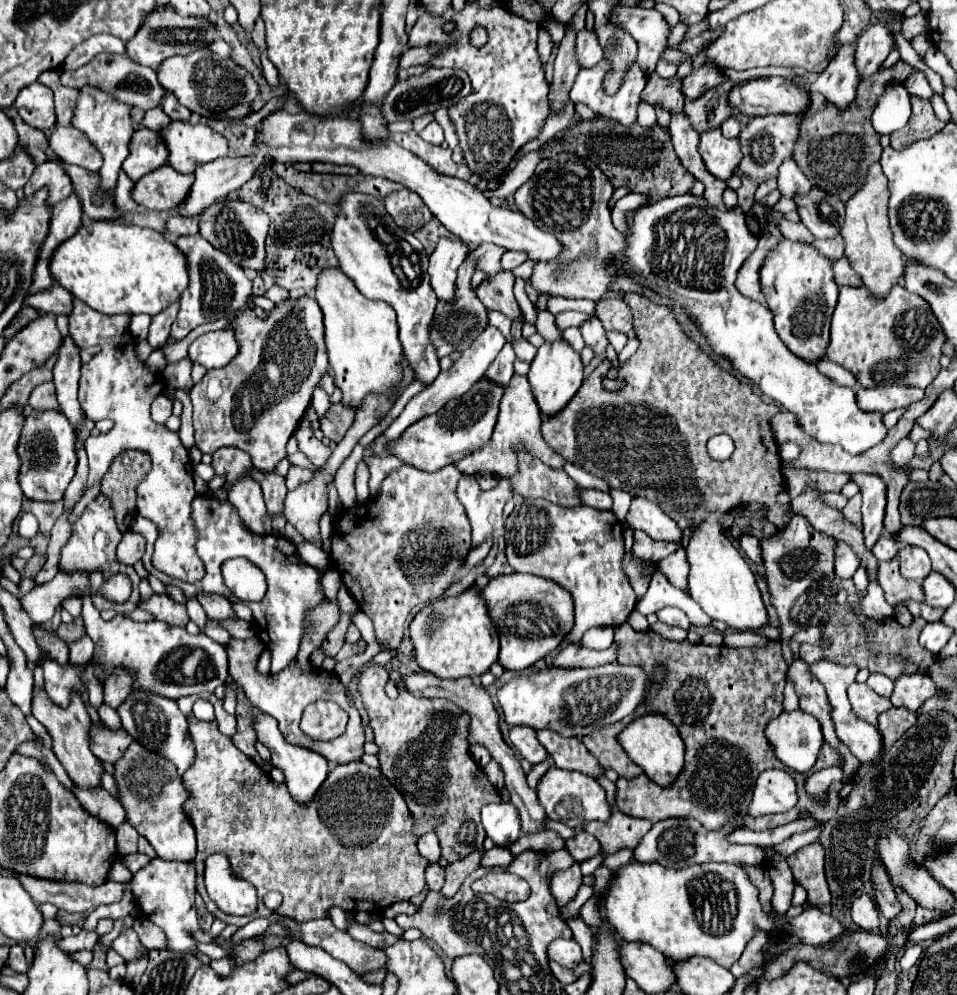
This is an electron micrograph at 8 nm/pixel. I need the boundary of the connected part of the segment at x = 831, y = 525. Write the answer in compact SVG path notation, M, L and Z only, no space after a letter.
M806 490L802 496L794 498L792 508L794 508L794 512L804 514L818 532L826 532L828 536L834 536L834 538L844 540L846 544L850 544L852 550L856 552L860 564L864 564L864 568L868 572L868 580L870 582L878 580L878 576L876 576L876 558L866 548L864 534L858 528L854 528L844 518L842 512L838 512L834 508L826 508L816 490Z

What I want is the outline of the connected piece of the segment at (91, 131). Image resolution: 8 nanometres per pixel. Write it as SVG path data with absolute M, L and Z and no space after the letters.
M86 86L86 88L80 90L80 98L78 98L78 104L76 104L76 110L74 110L74 118L72 118L72 126L78 128L80 132L84 132L88 136L88 140L96 146L96 150L102 154L104 164L98 170L100 186L92 196L92 202L96 206L100 206L100 204L104 204L106 198L110 198L112 190L116 188L120 166L128 156L128 142L130 142L130 136L134 132L132 120L130 120L130 106L114 100L112 96L96 90L96 88Z

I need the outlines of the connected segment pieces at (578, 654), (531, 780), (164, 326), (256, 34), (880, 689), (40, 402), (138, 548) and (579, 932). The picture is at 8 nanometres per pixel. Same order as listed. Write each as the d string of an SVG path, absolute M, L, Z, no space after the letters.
M570 644L568 648L560 650L558 656L550 662L550 668L596 668L600 664L610 664L616 660L616 644L608 650L590 650L582 644Z
M546 760L546 762L538 764L538 766L532 766L532 770L526 774L526 778L528 778L528 786L530 786L530 788L536 788L538 780L544 776L544 772L546 772L550 766L552 766L550 760Z
M178 302L170 304L164 312L156 314L152 318L152 324L150 324L150 332L148 332L148 342L150 346L156 350L160 348L162 344L166 344L168 336L170 336L170 326L172 322L176 320L176 314L178 314Z
M260 18L256 20L256 26L254 26L250 38L252 38L254 46L258 48L258 52L264 52L266 50L266 42L264 42L264 22Z
M871 673L866 683L874 692L882 697L890 698L892 695L894 683L890 678L883 674Z
M44 382L44 384L38 384L30 398L28 398L28 404L34 408L34 410L58 410L58 402L56 402L56 388L52 382Z
M128 530L118 544L118 560L124 564L136 564L144 554L144 538L138 532Z
M578 916L576 920L572 920L572 924L568 924L568 928L572 930L572 938L582 946L582 954L584 954L584 962L592 964L592 952L594 952L594 944L596 944L596 932L592 926L588 926L582 916Z

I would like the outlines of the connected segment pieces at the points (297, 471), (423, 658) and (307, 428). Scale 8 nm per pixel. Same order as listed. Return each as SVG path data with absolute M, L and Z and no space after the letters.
M290 466L288 476L286 476L286 486L288 486L288 490L294 490L294 488L298 488L300 484L308 482L310 478L312 478L312 472L310 472L310 470L298 468L298 466Z
M472 588L456 598L440 598L426 604L414 616L408 634L418 666L440 680L458 680L460 676L478 680L498 660L498 632L490 622L480 592Z
M308 414L302 418L298 430L294 432L296 440L298 440L298 448L300 452L304 452L308 456L308 460L314 464L314 466L324 466L328 456L330 456L330 448L324 446L314 434L312 434L312 422L308 418Z

